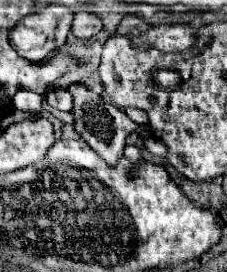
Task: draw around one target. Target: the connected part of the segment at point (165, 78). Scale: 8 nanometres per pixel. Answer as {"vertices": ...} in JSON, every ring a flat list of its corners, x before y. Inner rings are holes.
{"vertices":[[159,71,155,75,155,81,163,89,177,89,179,87,179,75,175,71]]}

